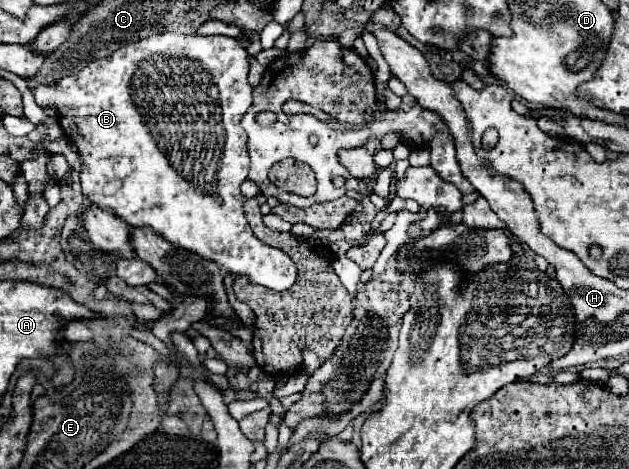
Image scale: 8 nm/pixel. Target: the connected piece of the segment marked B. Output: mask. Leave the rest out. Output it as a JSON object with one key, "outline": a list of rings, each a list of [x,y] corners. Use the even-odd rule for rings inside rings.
{"outline":[[[164,32],[164,34],[156,34],[150,36],[146,40],[134,42],[134,44],[126,44],[122,48],[118,48],[114,54],[106,56],[106,58],[98,58],[92,64],[88,64],[86,68],[82,68],[80,72],[62,78],[54,88],[50,86],[36,86],[34,88],[34,98],[38,106],[56,106],[58,114],[60,114],[60,124],[62,130],[74,140],[80,156],[82,156],[82,172],[80,172],[80,182],[82,182],[82,194],[94,202],[98,208],[108,208],[110,212],[114,212],[118,218],[122,218],[126,224],[130,226],[146,226],[152,228],[154,232],[158,232],[166,242],[178,246],[178,248],[186,248],[188,252],[194,252],[214,264],[218,264],[222,270],[230,272],[230,274],[242,274],[246,276],[250,282],[254,284],[262,284],[274,291],[284,291],[290,288],[296,282],[296,274],[298,274],[298,266],[294,264],[294,260],[290,260],[290,256],[286,252],[282,252],[280,248],[272,248],[262,244],[244,214],[244,196],[240,194],[240,184],[246,180],[248,174],[248,152],[246,152],[246,134],[240,126],[242,116],[246,114],[246,110],[252,104],[252,88],[246,80],[248,76],[248,60],[246,60],[248,52],[242,48],[242,44],[236,38],[228,38],[228,36],[192,36],[192,34],[172,34],[172,32]]]}

